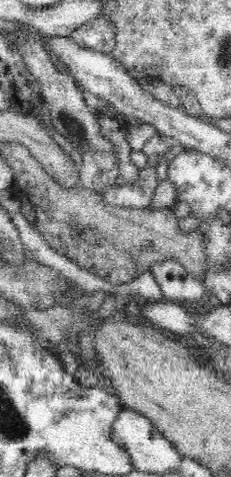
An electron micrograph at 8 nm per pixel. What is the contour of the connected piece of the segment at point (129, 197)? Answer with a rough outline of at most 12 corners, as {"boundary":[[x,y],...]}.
{"boundary":[[154,165],[135,182],[116,184],[102,200],[118,207],[147,208],[160,185]]}

